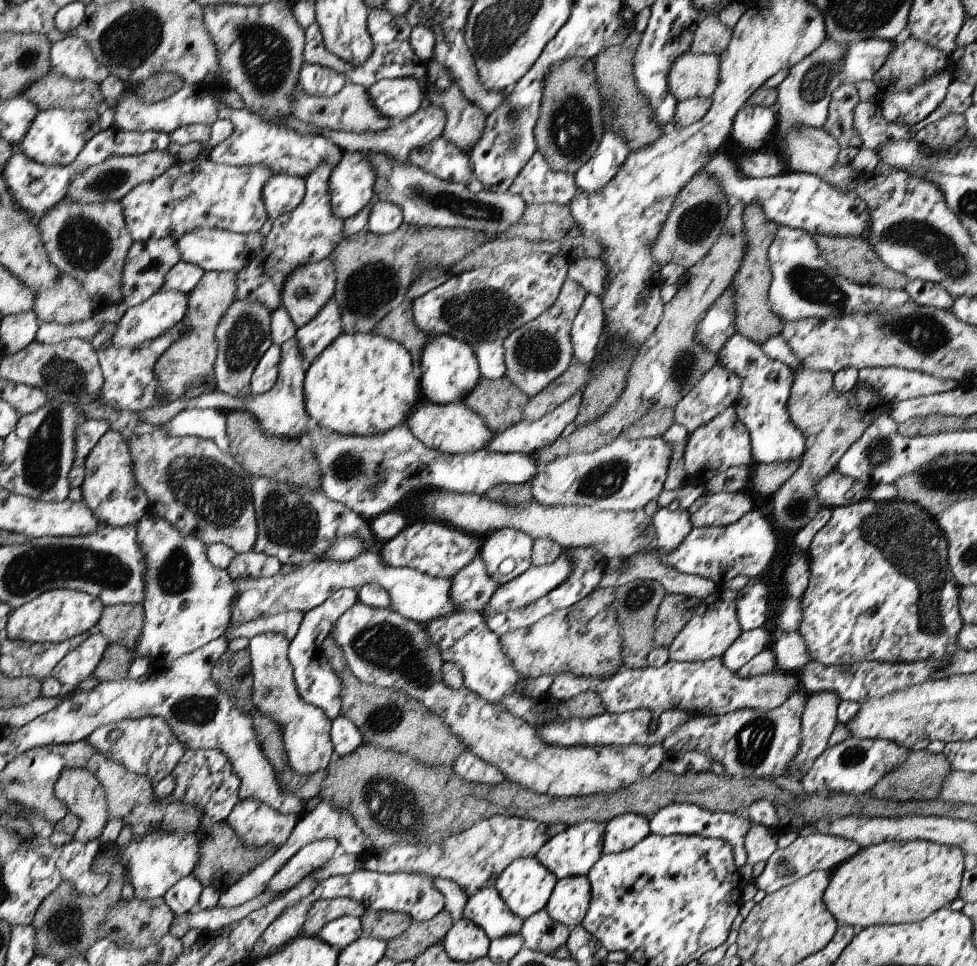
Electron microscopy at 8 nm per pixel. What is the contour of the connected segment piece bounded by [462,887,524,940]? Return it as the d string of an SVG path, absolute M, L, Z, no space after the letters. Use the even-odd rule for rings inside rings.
M496 887L482 888L469 896L462 916L482 928L490 940L518 936L524 924L524 920L506 906Z

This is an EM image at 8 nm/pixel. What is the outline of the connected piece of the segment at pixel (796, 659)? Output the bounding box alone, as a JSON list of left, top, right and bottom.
[771,632,812,672]

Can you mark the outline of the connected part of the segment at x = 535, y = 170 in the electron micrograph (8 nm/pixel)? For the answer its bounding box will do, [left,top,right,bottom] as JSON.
[509,151,577,206]

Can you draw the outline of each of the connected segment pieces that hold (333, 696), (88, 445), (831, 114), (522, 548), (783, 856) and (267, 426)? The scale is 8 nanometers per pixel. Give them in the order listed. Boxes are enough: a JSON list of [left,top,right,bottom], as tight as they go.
[[289,589,358,721],[69,419,110,488],[823,83,862,166],[480,527,533,584],[750,833,861,895],[140,337,313,440]]

